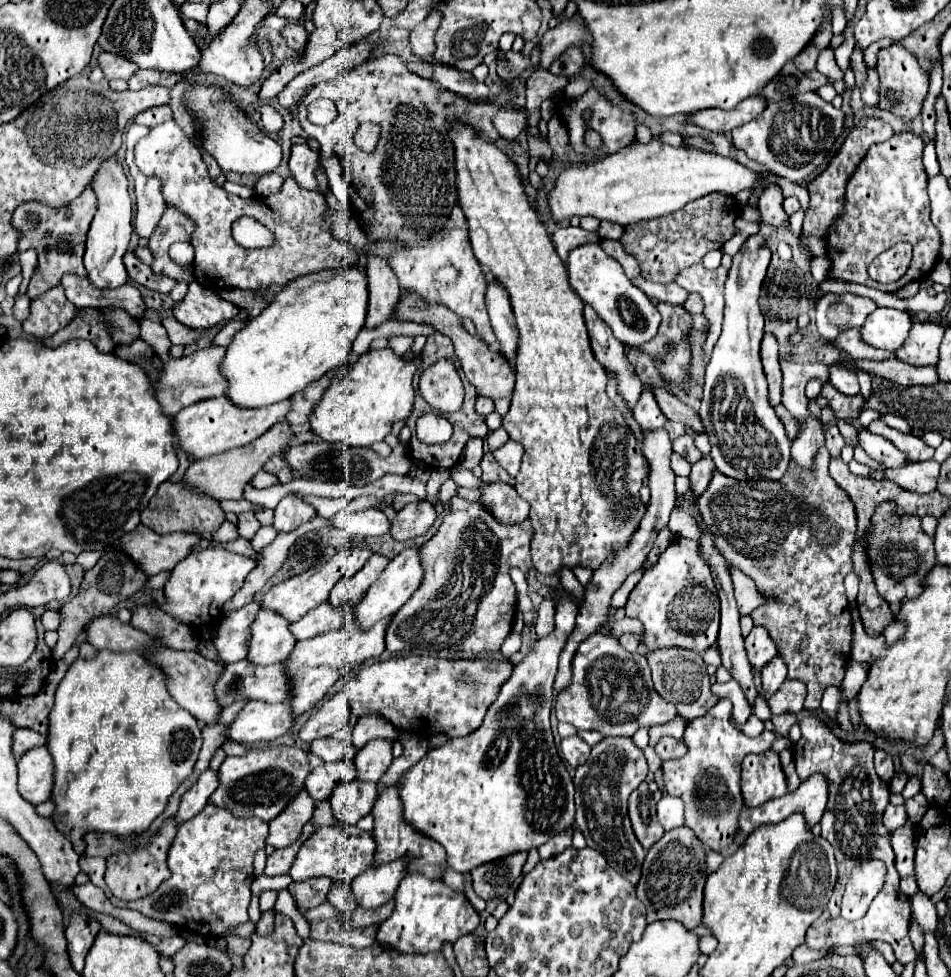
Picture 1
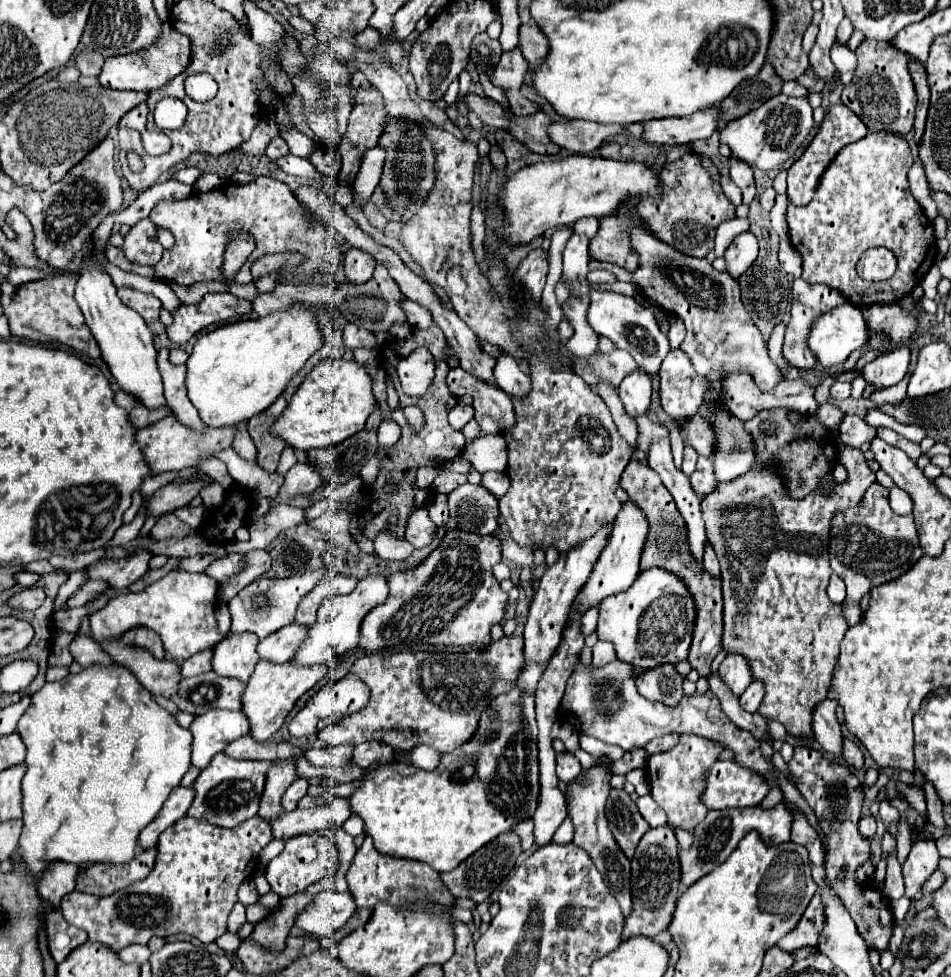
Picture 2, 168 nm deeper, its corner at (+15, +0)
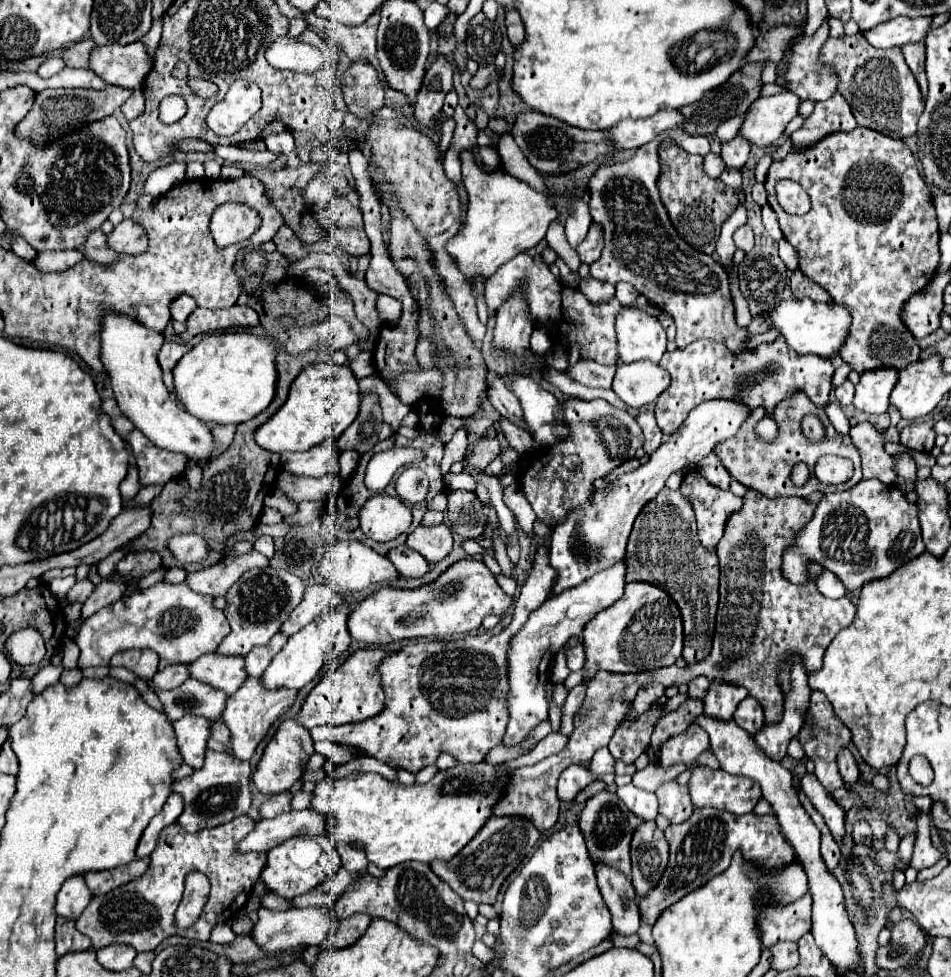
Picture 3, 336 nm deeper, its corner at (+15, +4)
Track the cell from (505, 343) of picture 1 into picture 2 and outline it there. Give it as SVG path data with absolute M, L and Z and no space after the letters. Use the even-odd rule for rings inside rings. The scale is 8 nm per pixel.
M509 354L497 358L495 382L503 392L513 398L525 398L525 394L529 394L531 390L529 374L525 374L525 370Z

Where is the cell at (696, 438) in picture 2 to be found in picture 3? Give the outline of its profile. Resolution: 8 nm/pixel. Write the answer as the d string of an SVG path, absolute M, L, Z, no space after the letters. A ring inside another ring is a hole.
M801 390L793 392L791 396L787 396L785 400L781 400L775 410L773 410L773 416L775 420L779 422L779 436L775 442L761 442L757 436L755 436L755 424L759 418L763 418L765 410L763 408L757 408L747 420L745 420L745 426L741 426L741 430L733 436L733 438L727 438L723 442L719 442L715 446L715 454L719 458L719 462L727 468L727 472L739 480L743 486L747 488L753 488L761 494L765 494L767 498L781 498L781 496L809 496L811 492L815 490L823 490L825 494L829 492L837 492L837 490L847 490L851 486L855 486L859 480L861 480L861 460L859 460L859 454L857 450L853 448L849 436L841 436L829 422L825 410L817 404L813 404ZM807 414L813 414L817 416L823 426L825 426L825 438L821 442L811 442L805 434L803 434L803 428L801 428L801 420L807 416ZM825 454L837 454L837 456L845 456L849 460L853 460L855 464L855 472L853 472L853 478L847 480L845 484L823 484L817 480L815 476L815 464L821 456ZM797 462L805 462L811 470L811 476L809 476L809 482L805 486L793 486L789 476L791 476L791 468L797 464Z

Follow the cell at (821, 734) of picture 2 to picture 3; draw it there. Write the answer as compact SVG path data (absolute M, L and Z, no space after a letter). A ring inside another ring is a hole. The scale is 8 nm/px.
M841 748L839 754L837 754L837 766L839 766L839 772L843 776L843 780L847 784L851 782L857 782L857 776L859 776L859 768L857 768L857 762L851 754L849 748Z

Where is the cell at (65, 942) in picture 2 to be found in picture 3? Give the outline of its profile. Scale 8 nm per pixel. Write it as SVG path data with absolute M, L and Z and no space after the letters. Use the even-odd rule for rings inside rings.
M57 916L57 924L55 924L55 952L57 952L57 956L65 956L69 952L87 950L87 948L91 948L91 940L75 928L75 922L69 918Z

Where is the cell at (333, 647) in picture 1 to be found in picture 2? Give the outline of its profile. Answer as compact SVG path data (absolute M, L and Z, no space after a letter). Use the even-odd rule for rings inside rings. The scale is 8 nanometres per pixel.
M257 662L251 678L247 680L247 688L241 696L241 710L249 720L249 734L257 742L269 740L281 728L283 720L291 712L297 698L303 696L309 688L313 688L327 674L327 670L329 670L327 664L303 668L303 666L293 666L291 662L283 662L283 664Z

